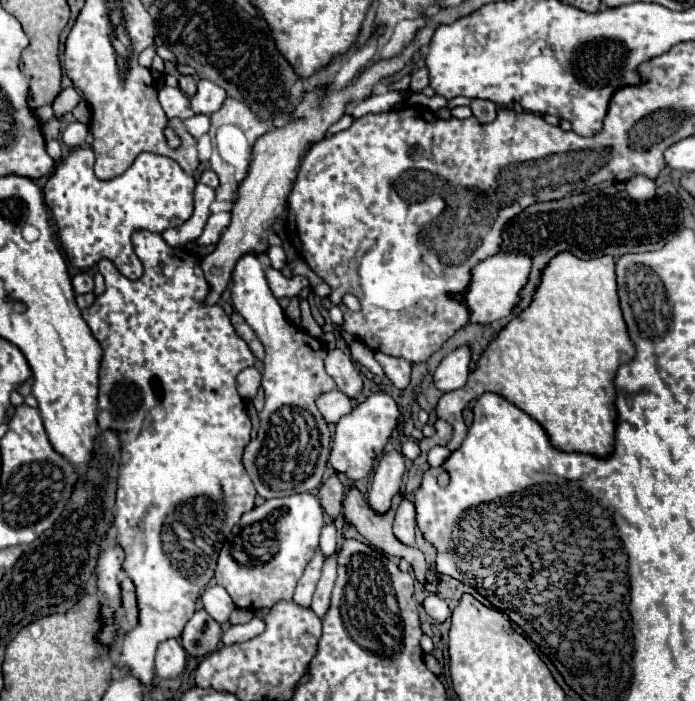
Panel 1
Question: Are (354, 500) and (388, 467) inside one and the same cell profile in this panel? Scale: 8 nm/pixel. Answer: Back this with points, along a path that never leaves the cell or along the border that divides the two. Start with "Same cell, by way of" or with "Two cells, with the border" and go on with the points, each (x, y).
Two cells, with the border (367, 494), (368, 503), (371, 505), (371, 508), (377, 512), (385, 513), (391, 507), (392, 499), (398, 493), (403, 492)

